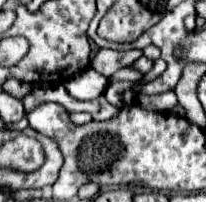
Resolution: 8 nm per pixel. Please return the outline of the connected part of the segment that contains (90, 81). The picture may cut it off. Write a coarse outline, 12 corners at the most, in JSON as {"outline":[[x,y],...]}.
{"outline":[[92,68],[64,83],[76,100],[104,94],[108,80]]}

